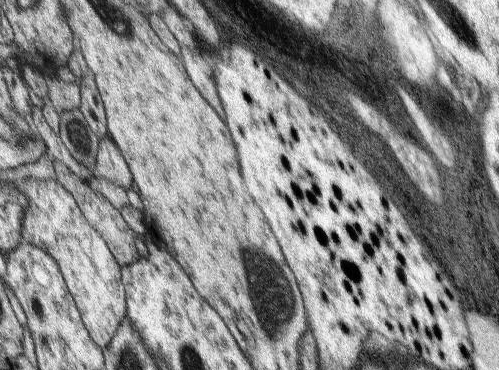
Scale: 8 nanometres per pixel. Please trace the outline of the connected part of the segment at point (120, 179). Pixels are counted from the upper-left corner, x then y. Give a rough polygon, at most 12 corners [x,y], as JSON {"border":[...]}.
{"border":[[110,136],[99,140],[94,174],[132,186],[132,174]]}

